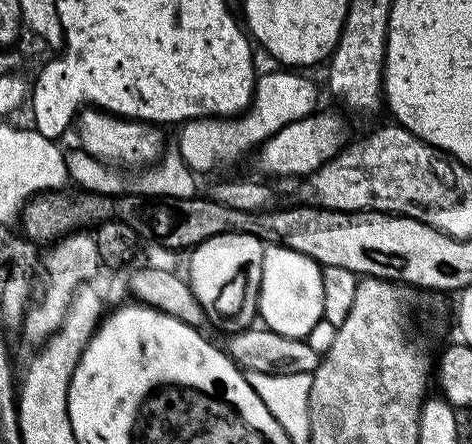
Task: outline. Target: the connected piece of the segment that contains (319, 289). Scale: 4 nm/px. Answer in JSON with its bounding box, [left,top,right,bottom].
[257,243,325,339]

